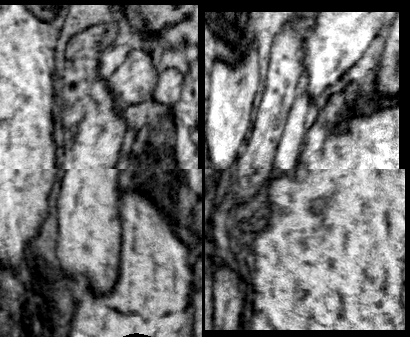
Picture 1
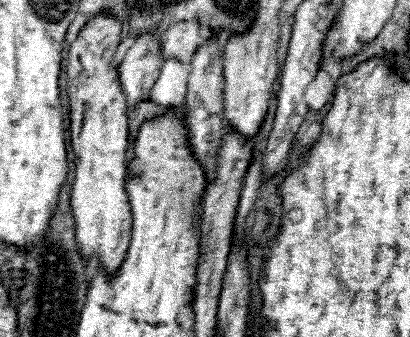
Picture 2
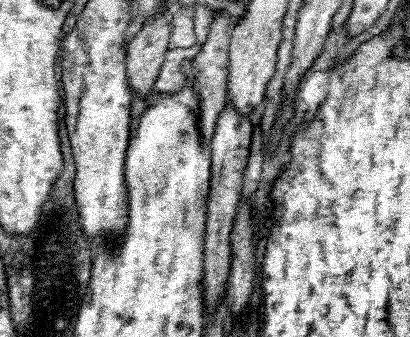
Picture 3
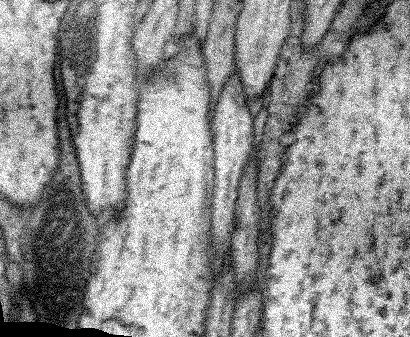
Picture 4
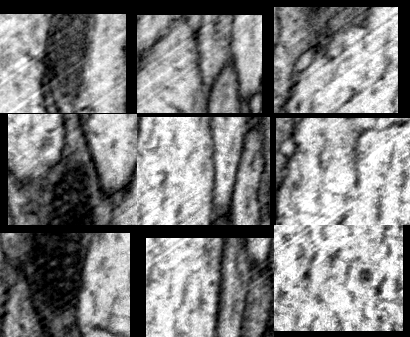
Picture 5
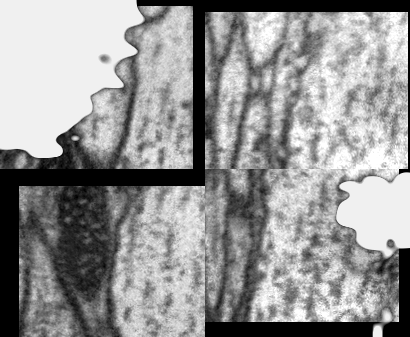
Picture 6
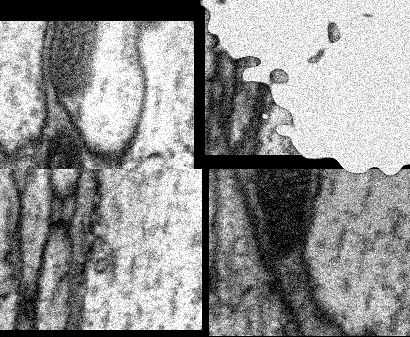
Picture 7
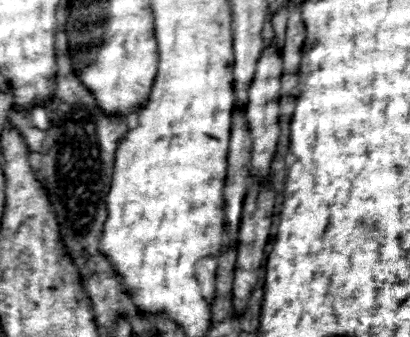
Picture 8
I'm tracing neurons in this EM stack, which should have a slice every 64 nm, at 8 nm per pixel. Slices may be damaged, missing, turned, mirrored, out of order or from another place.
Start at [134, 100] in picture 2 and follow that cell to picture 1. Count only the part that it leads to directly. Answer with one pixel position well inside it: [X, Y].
[133, 83]

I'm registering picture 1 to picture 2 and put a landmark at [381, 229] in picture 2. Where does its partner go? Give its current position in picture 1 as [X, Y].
[375, 225]

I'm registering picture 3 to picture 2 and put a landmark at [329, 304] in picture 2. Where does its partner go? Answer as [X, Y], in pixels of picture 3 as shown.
[324, 297]

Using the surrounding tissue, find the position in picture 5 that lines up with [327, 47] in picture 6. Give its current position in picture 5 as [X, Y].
[317, 46]

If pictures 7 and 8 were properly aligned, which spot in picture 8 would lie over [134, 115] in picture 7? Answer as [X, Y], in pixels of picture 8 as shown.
[146, 95]

